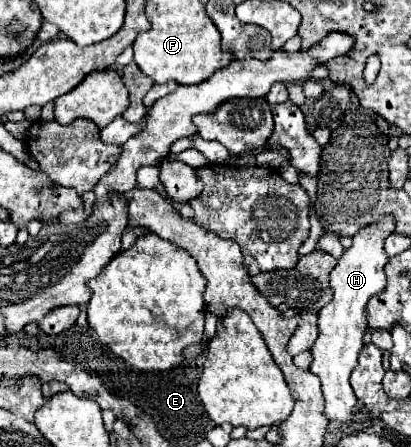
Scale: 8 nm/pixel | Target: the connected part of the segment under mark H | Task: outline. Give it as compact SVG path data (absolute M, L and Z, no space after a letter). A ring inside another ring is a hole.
M385 216L371 226L361 228L353 236L353 246L343 252L337 260L337 266L331 272L331 288L333 300L319 310L319 336L311 348L313 362L309 370L319 376L323 396L325 396L325 416L331 422L349 424L357 412L357 396L349 384L349 376L353 368L359 364L359 352L363 348L363 334L367 328L365 320L365 304L371 296L385 288L385 272L383 266L387 262L387 254L383 250L385 238L393 232L395 222Z

